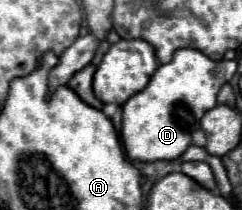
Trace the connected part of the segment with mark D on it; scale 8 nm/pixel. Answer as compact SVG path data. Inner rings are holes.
M178 49L170 63L158 67L158 71L152 75L150 83L146 85L146 89L132 95L122 105L122 131L120 131L120 137L122 137L122 145L129 160L153 162L166 159L166 161L174 161L190 147L192 133L198 131L204 111L216 107L216 95L218 95L218 89L224 83L224 81L220 81L216 77L214 67L216 67L216 63L212 59L208 59L206 55L202 55L200 51Z

